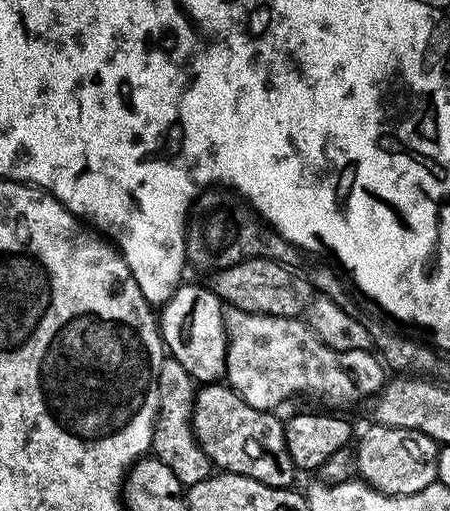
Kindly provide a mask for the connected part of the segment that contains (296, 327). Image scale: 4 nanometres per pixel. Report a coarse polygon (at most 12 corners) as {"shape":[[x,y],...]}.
{"shape":[[228,308],[225,381],[278,410],[383,390],[374,352],[337,352],[294,317]]}

